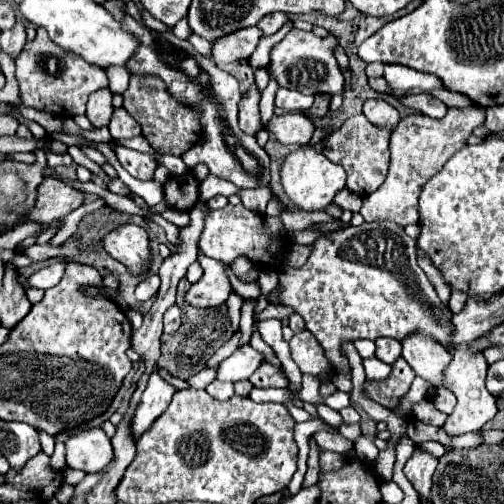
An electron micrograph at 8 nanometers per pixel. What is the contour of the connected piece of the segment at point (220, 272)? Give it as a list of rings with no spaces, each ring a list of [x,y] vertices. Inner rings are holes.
[[[199,253],[199,263],[203,267],[203,277],[189,289],[185,299],[195,307],[217,307],[223,305],[231,293],[231,281],[227,277],[229,265],[223,261],[213,261]]]

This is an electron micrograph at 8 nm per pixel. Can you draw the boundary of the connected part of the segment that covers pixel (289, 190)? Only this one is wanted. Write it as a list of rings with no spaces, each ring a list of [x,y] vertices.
[[[311,147],[297,149],[287,155],[283,169],[281,169],[281,183],[293,205],[301,211],[325,211],[333,205],[335,195],[345,189],[345,169],[341,165],[329,161],[323,153],[317,153]]]

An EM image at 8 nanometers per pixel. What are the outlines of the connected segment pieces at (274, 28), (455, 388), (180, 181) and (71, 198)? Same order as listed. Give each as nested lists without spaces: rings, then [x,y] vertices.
[[[271,13],[269,17],[263,17],[257,27],[263,31],[263,35],[273,35],[281,29],[281,25],[287,21],[289,17],[285,13]]]
[[[471,343],[467,345],[457,345],[453,351],[453,363],[445,371],[445,385],[449,391],[455,393],[457,405],[455,411],[447,417],[443,429],[449,435],[463,435],[467,431],[477,431],[481,429],[487,421],[493,419],[493,415],[499,411],[497,403],[493,401],[491,393],[485,387],[485,375],[487,375],[487,361],[483,357],[483,351],[475,351]]]
[[[193,173],[169,175],[169,179],[163,183],[163,193],[171,209],[189,211],[199,201],[199,179]]]
[[[49,177],[45,179],[41,185],[39,185],[39,197],[37,197],[37,207],[25,216],[25,221],[21,223],[26,223],[27,221],[39,221],[39,223],[49,223],[53,219],[61,219],[65,215],[69,215],[71,211],[75,211],[77,207],[83,205],[85,201],[85,193],[67,185],[63,179],[55,179],[55,177]]]

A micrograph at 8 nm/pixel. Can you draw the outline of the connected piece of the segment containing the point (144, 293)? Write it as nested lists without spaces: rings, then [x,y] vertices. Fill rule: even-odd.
[[[149,275],[149,277],[143,279],[141,285],[135,289],[135,297],[137,297],[139,301],[149,301],[149,299],[157,293],[159,283],[161,283],[159,275]]]

